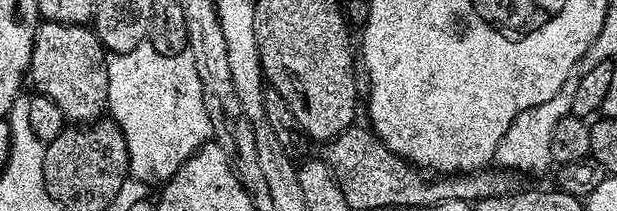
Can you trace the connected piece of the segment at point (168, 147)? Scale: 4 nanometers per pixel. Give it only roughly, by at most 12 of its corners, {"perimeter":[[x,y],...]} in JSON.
{"perimeter":[[188,50],[106,65],[129,175],[168,182],[212,137]]}

